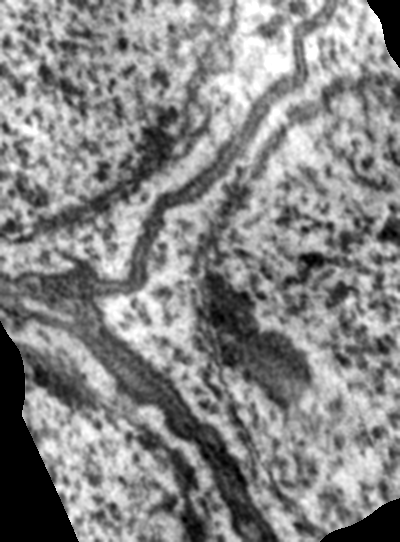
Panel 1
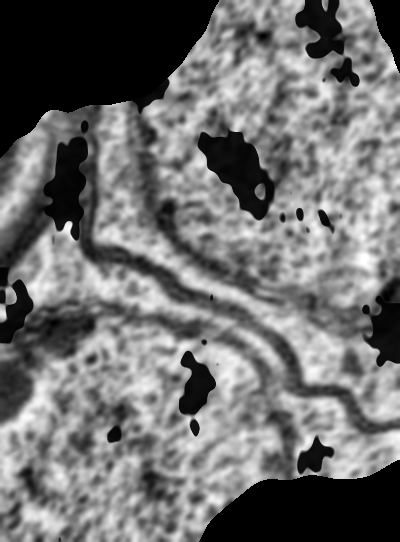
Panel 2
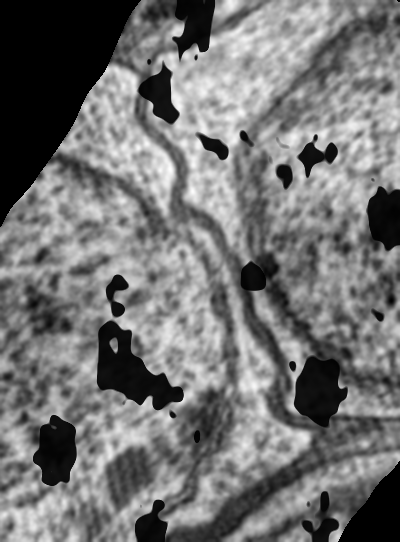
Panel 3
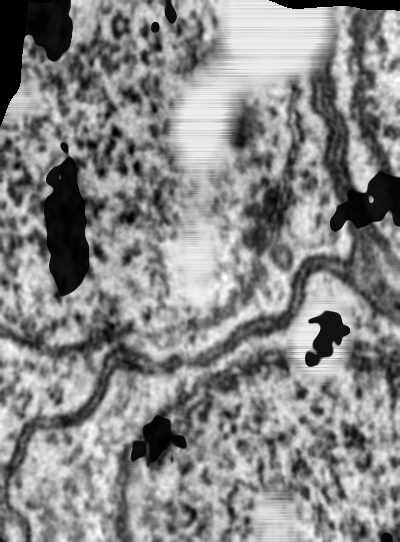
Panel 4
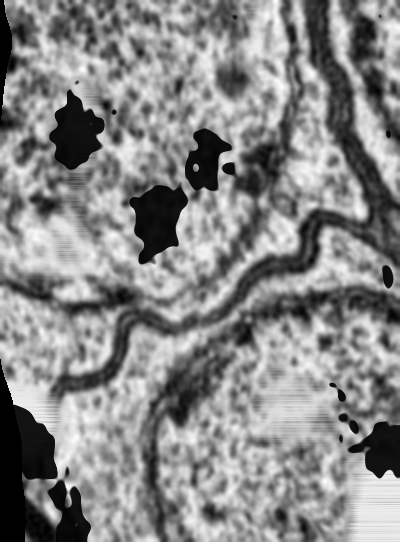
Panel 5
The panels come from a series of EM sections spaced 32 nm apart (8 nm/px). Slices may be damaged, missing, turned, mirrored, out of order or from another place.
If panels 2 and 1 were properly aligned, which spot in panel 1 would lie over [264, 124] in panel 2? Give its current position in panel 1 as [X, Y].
[26, 95]

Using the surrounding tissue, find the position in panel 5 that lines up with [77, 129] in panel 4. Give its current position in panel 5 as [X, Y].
[88, 85]

